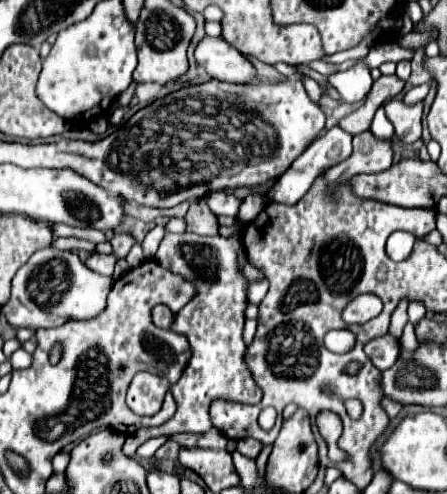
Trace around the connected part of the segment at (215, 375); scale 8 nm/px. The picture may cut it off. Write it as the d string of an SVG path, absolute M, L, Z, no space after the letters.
M166 233L166 237L162 239L160 249L156 253L156 261L172 273L180 273L186 279L194 281L198 287L198 295L176 315L176 319L166 305L156 305L152 311L152 319L158 327L170 327L186 335L192 347L192 357L180 381L170 387L178 403L176 415L160 427L140 429L136 435L126 437L122 451L128 457L134 455L138 445L152 437L208 431L212 427L208 419L208 407L216 397L240 403L258 403L262 399L262 389L252 381L252 375L244 361L246 343L242 341L242 325L246 309L246 279L236 269L236 257L240 247L240 235L226 239L220 235L200 237L194 233Z

